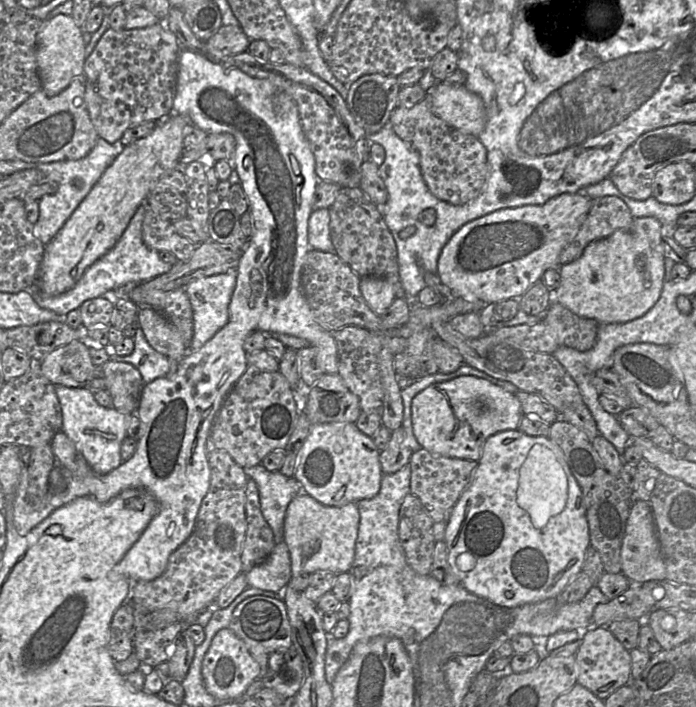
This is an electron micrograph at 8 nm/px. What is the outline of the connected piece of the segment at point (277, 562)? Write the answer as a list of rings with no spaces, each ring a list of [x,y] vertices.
[[[285,541],[276,543],[271,554],[259,565],[245,573],[248,587],[278,592],[292,578],[291,560]]]

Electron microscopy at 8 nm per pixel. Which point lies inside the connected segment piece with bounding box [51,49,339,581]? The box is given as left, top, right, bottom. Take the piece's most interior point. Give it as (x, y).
(273, 158)

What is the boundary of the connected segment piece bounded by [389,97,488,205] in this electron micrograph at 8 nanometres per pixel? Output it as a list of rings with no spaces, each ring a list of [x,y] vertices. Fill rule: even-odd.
[[[428,98],[411,107],[398,105],[389,122],[394,132],[418,151],[423,179],[435,197],[453,205],[463,205],[482,193],[488,175],[485,146],[478,137],[449,126],[435,115]]]

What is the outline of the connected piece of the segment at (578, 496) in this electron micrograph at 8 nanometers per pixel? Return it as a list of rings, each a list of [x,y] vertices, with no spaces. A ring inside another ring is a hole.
[[[519,429],[507,430],[490,436],[484,444],[481,458],[470,483],[463,491],[446,521],[444,541],[447,545],[448,562],[454,574],[459,578],[460,584],[469,592],[499,606],[509,608],[557,598],[575,576],[582,571],[586,551],[591,546],[582,491],[561,448],[553,443],[548,436],[530,436]]]

